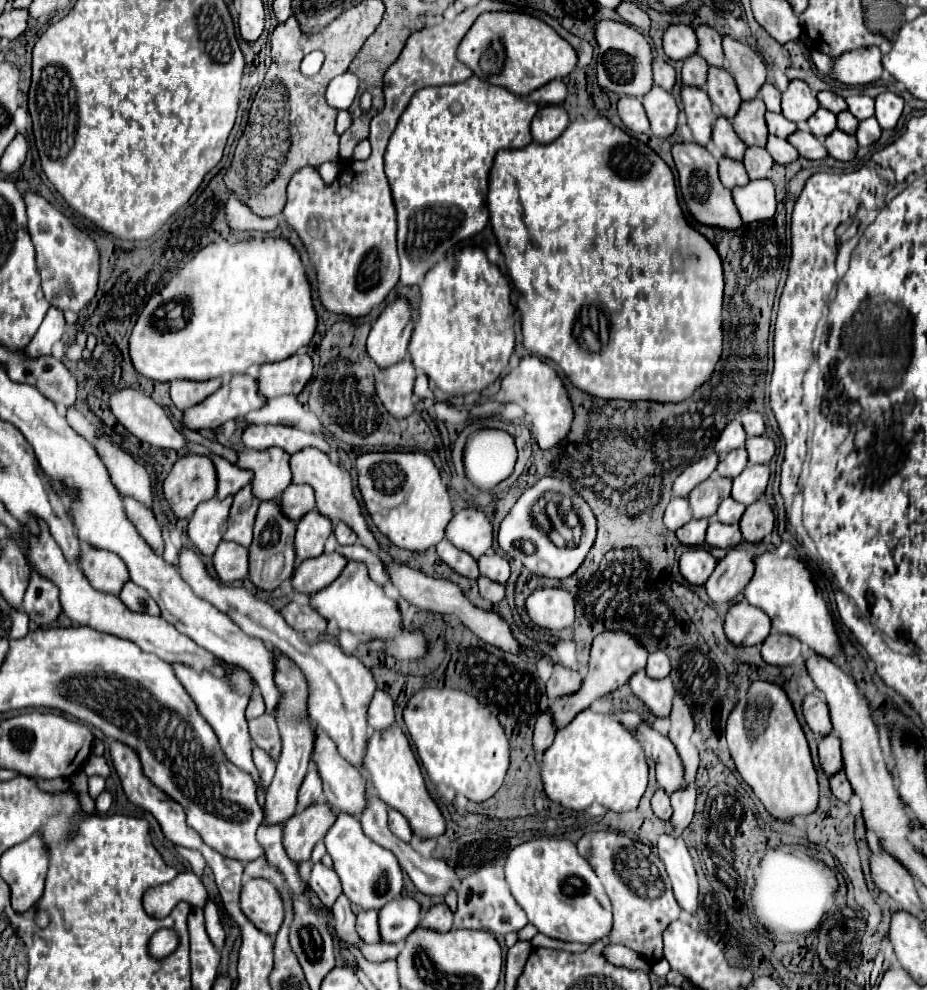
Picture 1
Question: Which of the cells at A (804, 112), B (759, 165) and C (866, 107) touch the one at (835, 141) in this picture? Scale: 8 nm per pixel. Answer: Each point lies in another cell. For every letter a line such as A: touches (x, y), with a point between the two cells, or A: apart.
A: apart
B: apart
C: apart

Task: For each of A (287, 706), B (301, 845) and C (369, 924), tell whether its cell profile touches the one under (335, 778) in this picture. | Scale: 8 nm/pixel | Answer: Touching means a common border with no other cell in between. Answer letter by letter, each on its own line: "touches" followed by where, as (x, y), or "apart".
A: touches (312, 746)
B: touches (327, 805)
C: apart

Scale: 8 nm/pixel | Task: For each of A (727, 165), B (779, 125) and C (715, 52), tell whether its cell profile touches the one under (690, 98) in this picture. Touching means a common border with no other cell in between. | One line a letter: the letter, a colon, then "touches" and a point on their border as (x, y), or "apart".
A: apart
B: apart
C: apart

